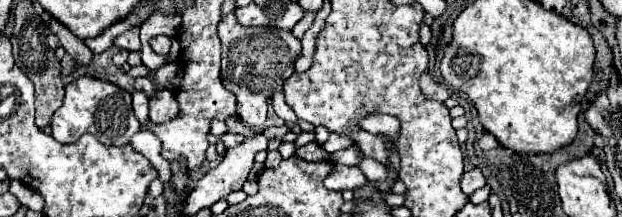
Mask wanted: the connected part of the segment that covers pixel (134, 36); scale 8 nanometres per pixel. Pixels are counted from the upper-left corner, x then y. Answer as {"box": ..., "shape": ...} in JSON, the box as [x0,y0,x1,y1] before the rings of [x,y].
{"box":[114,26,140,52],"shape":[[[136,26],[136,28],[132,28],[132,30],[128,30],[128,32],[120,34],[120,36],[116,36],[116,38],[114,38],[114,46],[124,48],[124,50],[128,50],[128,52],[140,52],[138,30],[140,30],[140,28]]]}

